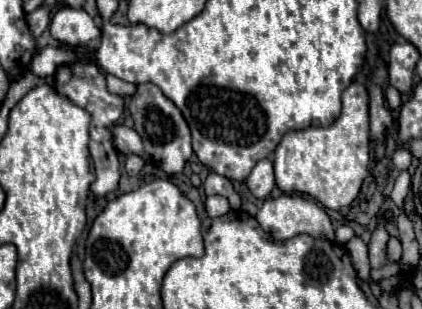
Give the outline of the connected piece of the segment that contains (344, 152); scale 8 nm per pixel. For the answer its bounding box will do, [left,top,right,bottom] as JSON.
[274,84,370,210]

